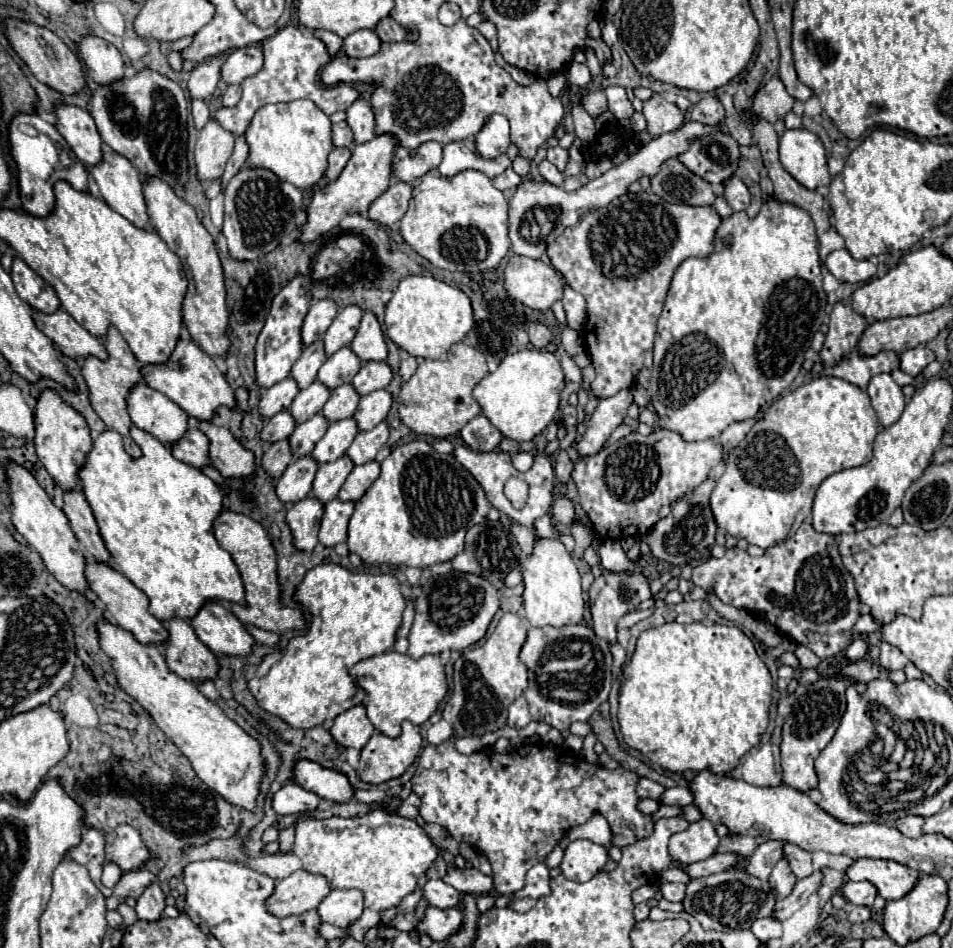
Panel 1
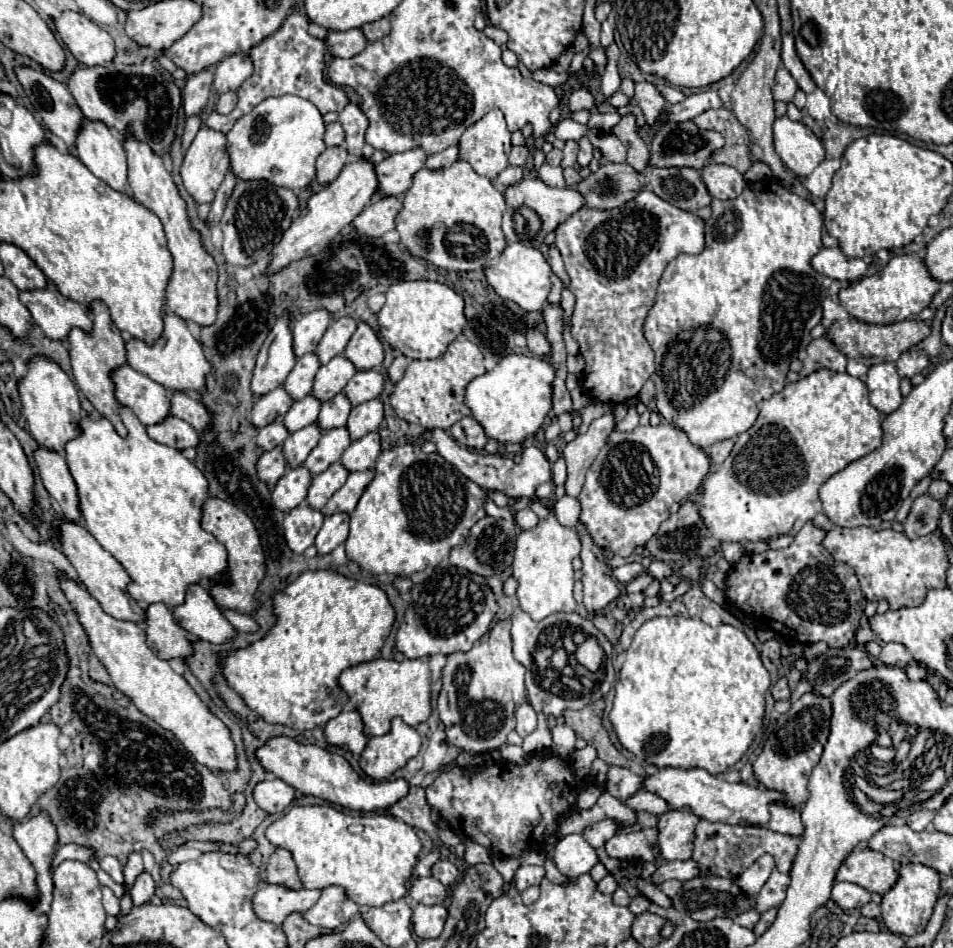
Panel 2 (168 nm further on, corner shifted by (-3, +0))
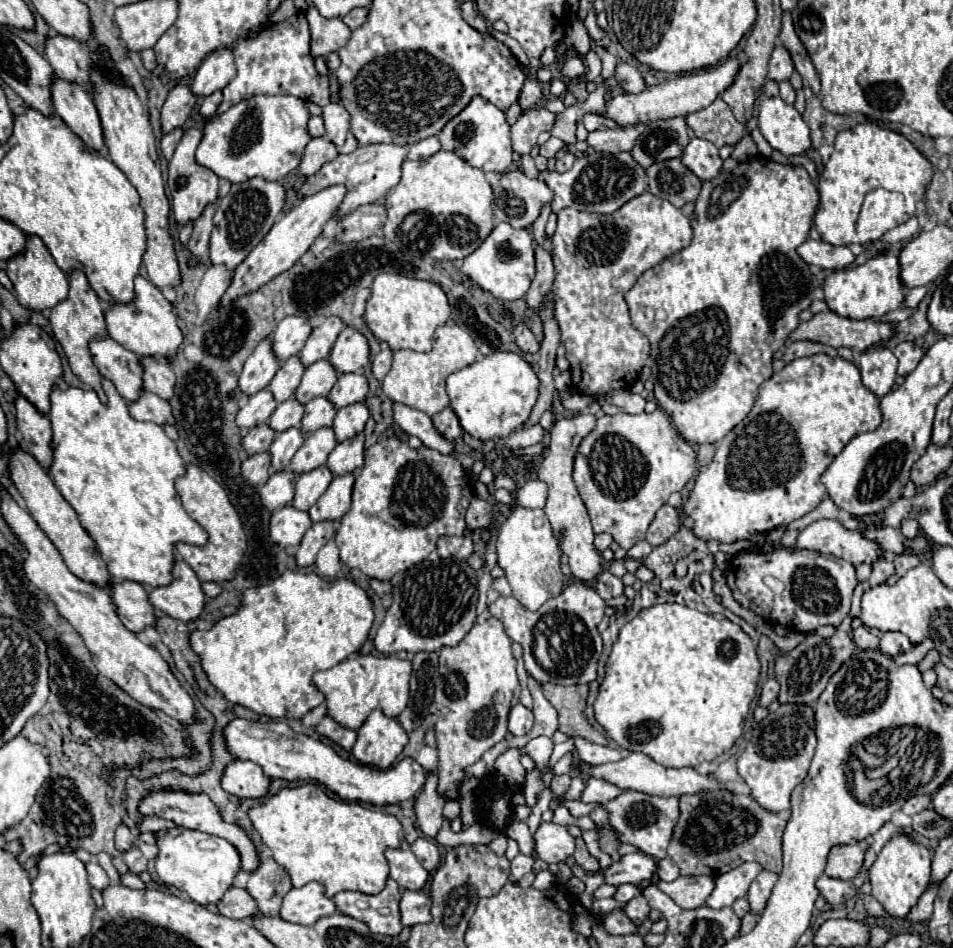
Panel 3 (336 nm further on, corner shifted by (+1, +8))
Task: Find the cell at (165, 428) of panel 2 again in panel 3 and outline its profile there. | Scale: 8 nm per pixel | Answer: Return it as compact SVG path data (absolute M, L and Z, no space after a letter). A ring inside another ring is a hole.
M142 392L140 394L140 400L130 404L130 416L134 420L140 420L140 422L154 422L158 426L166 426L166 424L176 424L174 422L174 414L170 410L170 404L162 398L158 398L156 394L150 394L150 392Z

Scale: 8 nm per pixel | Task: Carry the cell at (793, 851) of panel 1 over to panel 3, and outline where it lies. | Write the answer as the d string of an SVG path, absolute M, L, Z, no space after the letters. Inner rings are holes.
M730 790L720 792L698 792L680 798L680 818L674 828L674 836L668 846L668 856L680 868L680 874L694 876L694 874L724 874L730 868L736 868L744 862L758 862L764 870L780 872L782 870L782 832L786 828L786 820L778 814L764 810L754 802L752 796L734 794Z

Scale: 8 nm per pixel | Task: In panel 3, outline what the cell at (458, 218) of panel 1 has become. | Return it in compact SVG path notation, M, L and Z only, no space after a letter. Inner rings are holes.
M440 150L428 160L406 160L402 178L386 196L388 220L384 236L400 250L428 254L434 260L462 260L494 230L492 188L484 172L472 168L454 152Z

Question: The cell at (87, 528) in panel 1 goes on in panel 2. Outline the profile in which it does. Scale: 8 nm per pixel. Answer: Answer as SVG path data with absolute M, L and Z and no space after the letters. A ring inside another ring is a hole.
M38 446L34 450L34 460L40 470L42 482L50 496L56 500L58 508L62 510L62 516L70 518L72 522L80 522L78 490L74 486L74 480L70 478L70 472L66 470L64 456L50 448Z

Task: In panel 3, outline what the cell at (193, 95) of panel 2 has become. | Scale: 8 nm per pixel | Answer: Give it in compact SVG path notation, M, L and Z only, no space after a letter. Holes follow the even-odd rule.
M176 84L170 90L168 100L164 102L164 108L162 108L162 130L170 132L170 130L182 126L194 106L196 106L196 96L190 90L190 86Z

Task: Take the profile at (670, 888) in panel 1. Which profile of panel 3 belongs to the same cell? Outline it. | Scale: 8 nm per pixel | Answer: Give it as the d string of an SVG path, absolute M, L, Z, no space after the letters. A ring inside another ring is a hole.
M664 858L664 860L658 862L658 870L656 870L656 874L658 874L658 878L664 880L664 882L672 882L672 880L676 880L676 878L680 876L678 866L676 866L670 858Z

